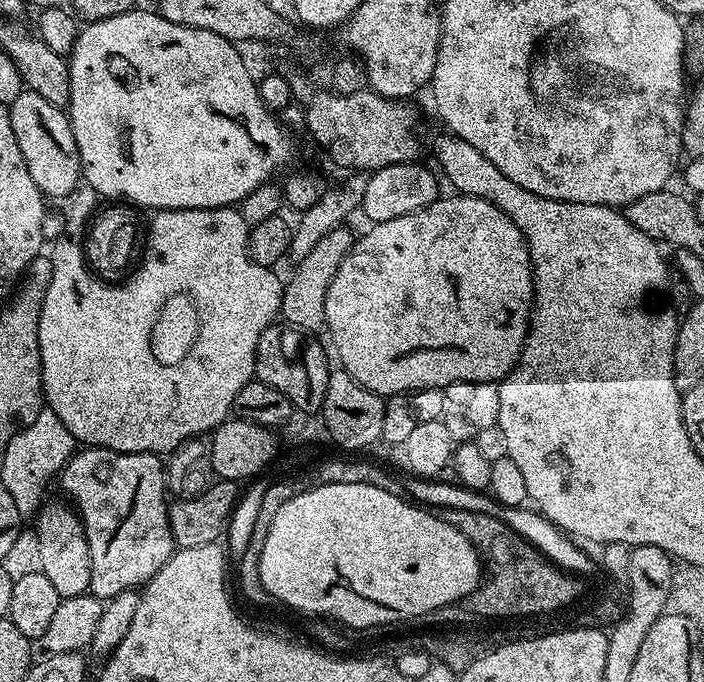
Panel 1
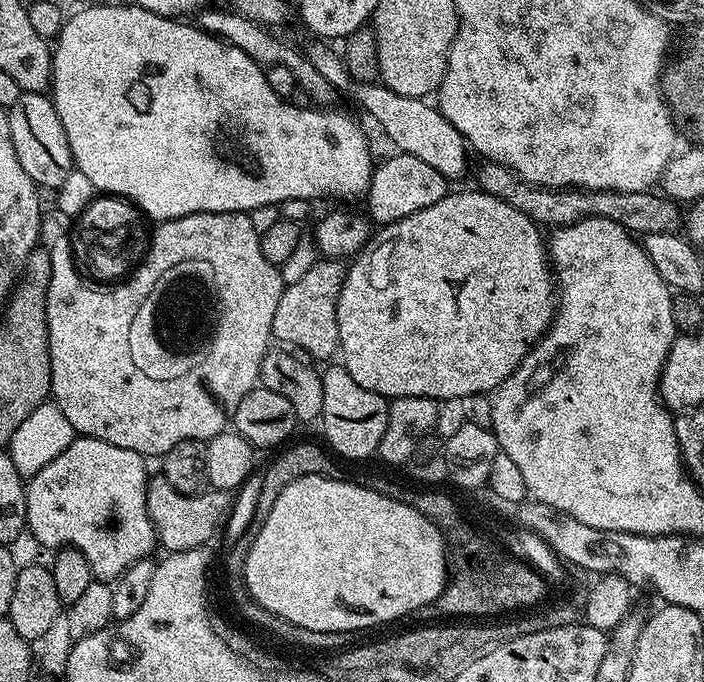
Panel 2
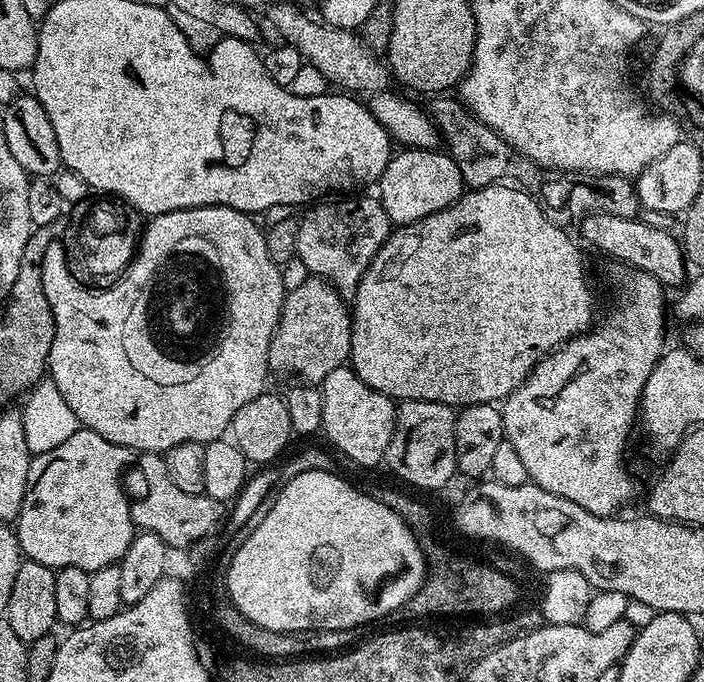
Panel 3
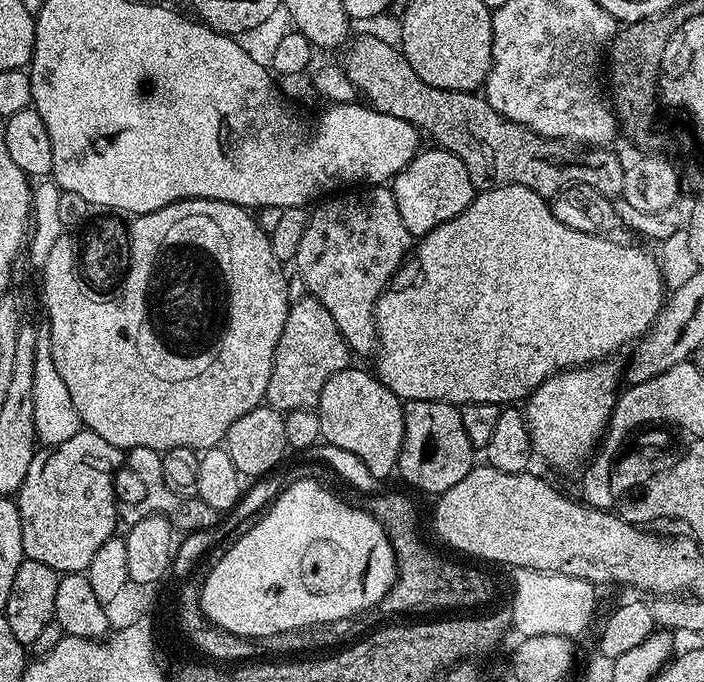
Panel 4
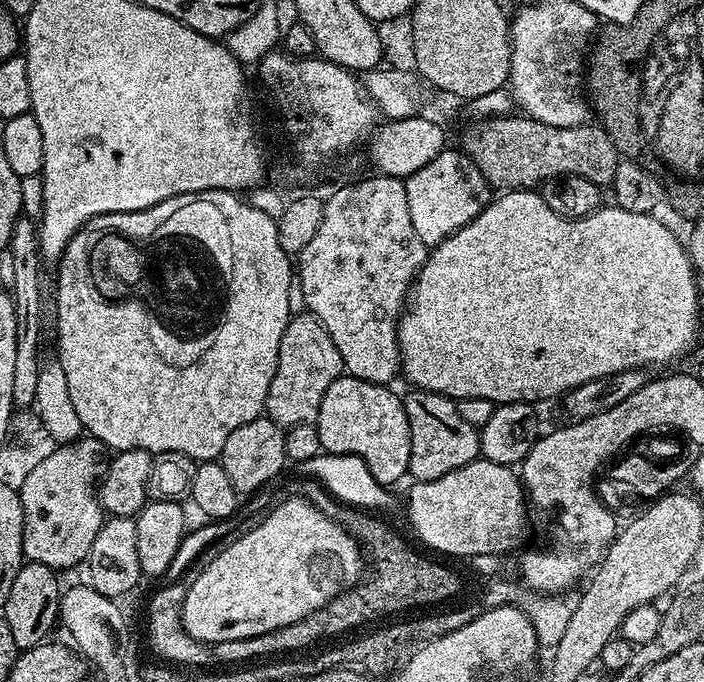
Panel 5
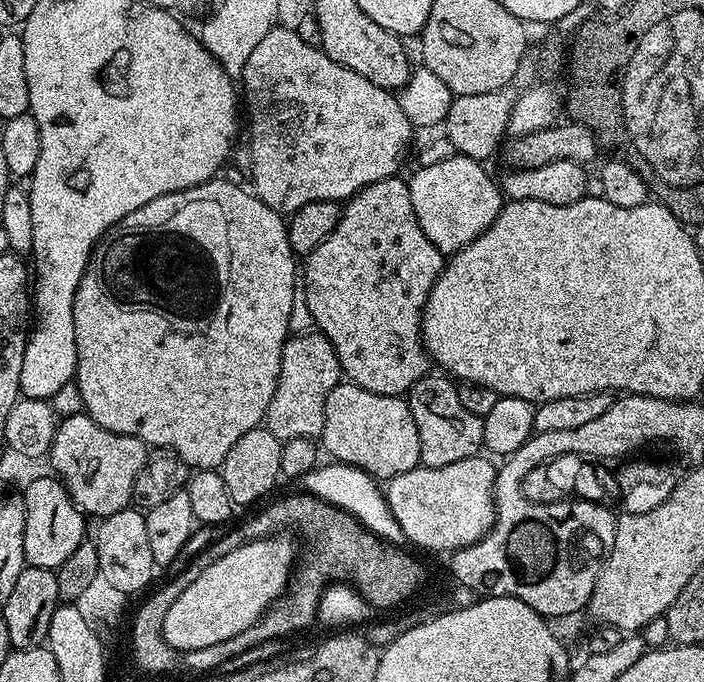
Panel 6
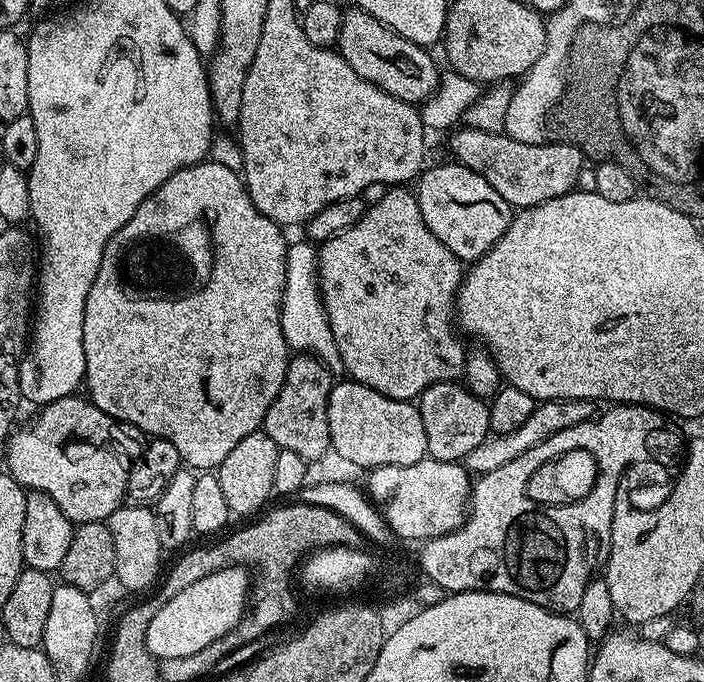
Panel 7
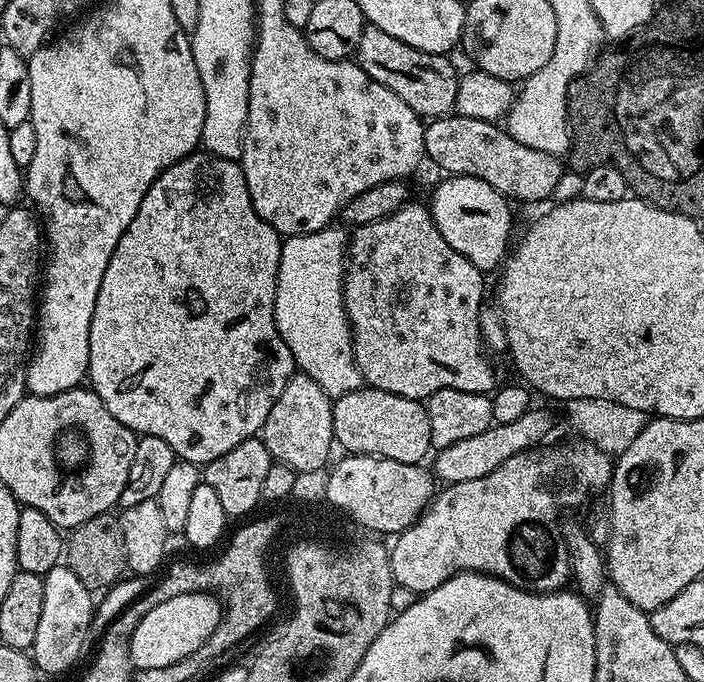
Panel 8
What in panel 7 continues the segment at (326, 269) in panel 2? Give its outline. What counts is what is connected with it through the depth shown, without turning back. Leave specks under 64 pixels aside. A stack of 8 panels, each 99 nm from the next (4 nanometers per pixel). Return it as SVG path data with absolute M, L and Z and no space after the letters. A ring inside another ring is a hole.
M296 354L288 361L286 378L278 398L266 410L262 430L274 438L280 450L290 450L303 460L321 457L332 446L330 442L330 422L328 421L328 399L334 383L333 373L314 356Z

